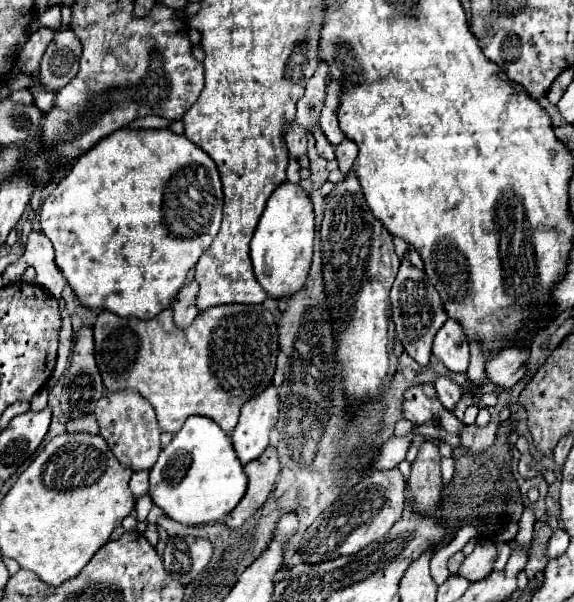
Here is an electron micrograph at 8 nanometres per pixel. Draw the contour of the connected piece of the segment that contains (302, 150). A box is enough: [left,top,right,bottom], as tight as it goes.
[286,122,308,160]

